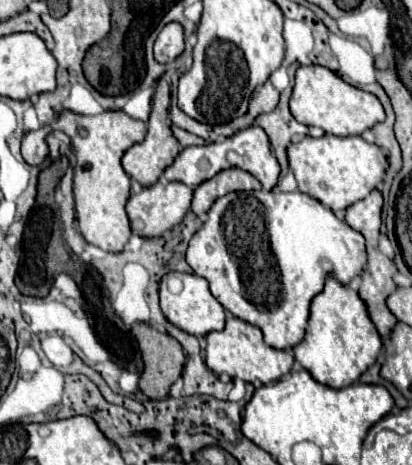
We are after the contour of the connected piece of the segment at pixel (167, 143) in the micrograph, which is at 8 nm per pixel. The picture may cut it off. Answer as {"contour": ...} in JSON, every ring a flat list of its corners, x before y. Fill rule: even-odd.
{"contour":[[160,79,158,85,156,85,156,91,154,91,154,99,152,99,152,113,150,113,150,119,148,119,146,139,142,143,134,145,132,149,128,149,126,155,122,157,124,171,134,181,138,181,140,187,152,187,160,179,164,169,168,165,172,165,172,161,176,159,176,145,180,145,180,143,172,135,170,119,168,119,168,107,170,107,170,85,164,79]]}

